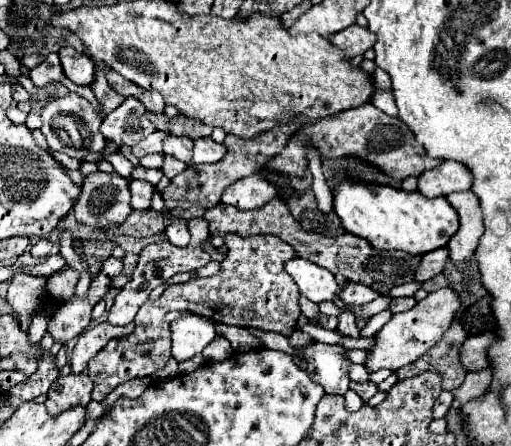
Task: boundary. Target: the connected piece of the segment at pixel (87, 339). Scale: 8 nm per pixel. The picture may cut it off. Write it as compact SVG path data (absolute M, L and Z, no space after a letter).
M108 321L104 323L98 323L94 327L88 327L80 337L78 337L78 343L72 351L72 359L70 359L70 365L72 365L72 373L82 373L88 365L88 361L94 357L94 353L98 349L102 349L110 337L126 337L134 331L134 323L128 323L128 325L110 325Z

